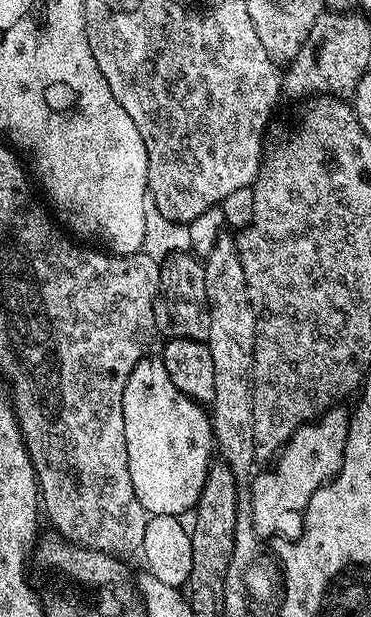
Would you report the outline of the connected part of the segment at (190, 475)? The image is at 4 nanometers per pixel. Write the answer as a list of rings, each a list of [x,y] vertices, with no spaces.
[[[158,356],[144,357],[136,364],[136,368],[128,376],[128,384],[124,384],[122,408],[124,410],[124,440],[128,448],[128,468],[132,476],[132,488],[136,492],[140,504],[144,504],[147,515],[182,516],[185,510],[186,513],[193,511],[194,507],[198,505],[198,498],[201,496],[202,489],[204,488],[206,473],[209,472],[212,459],[216,454],[214,430],[210,426],[209,413],[199,403],[193,402],[188,396],[184,396],[184,392],[180,392],[180,388],[176,388],[176,384],[172,384],[172,380],[168,380],[168,372],[164,368],[161,357]]]

